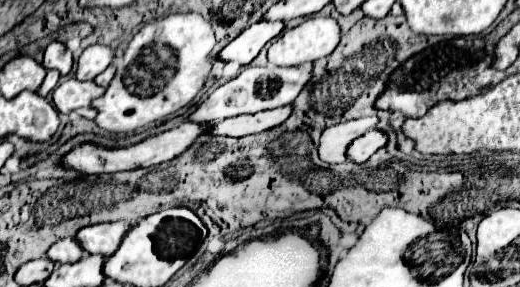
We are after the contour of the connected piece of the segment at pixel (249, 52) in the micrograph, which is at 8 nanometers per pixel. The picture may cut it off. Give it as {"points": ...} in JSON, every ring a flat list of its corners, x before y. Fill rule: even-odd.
{"points":[[259,21,253,23,251,27,247,27,245,31,241,31,241,35,237,39,233,39,229,45,225,45,219,53,217,59,219,61,239,61,241,65,249,65,261,51,261,47,277,37,283,29,281,21]]}

